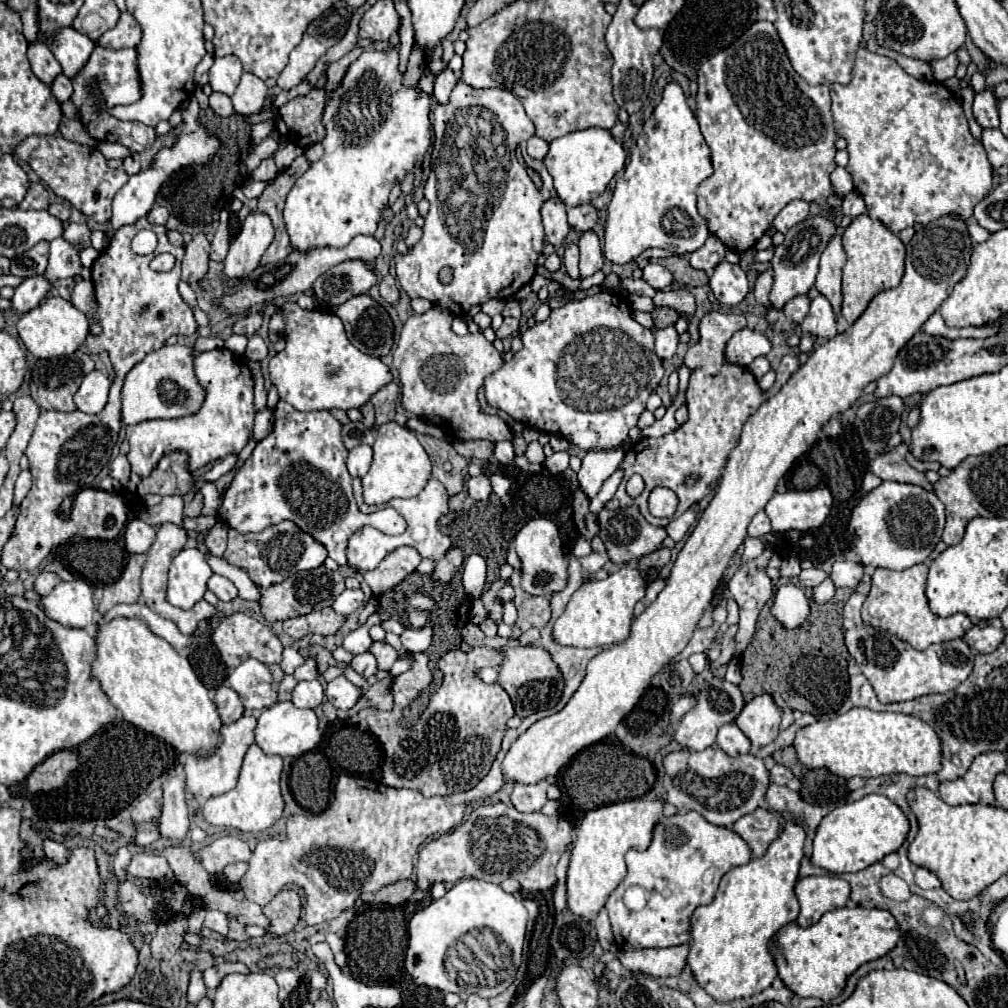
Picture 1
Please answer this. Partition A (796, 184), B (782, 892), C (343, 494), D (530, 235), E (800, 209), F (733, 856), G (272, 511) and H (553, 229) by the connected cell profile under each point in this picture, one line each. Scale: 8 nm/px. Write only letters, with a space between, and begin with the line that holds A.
A
B
C G
D
E
F
H

